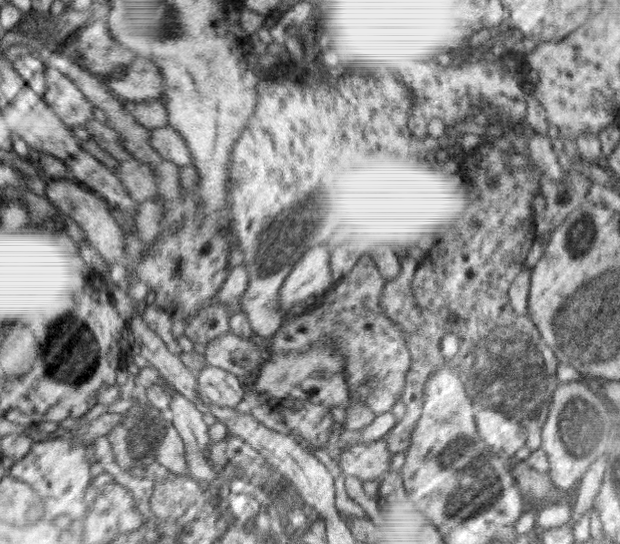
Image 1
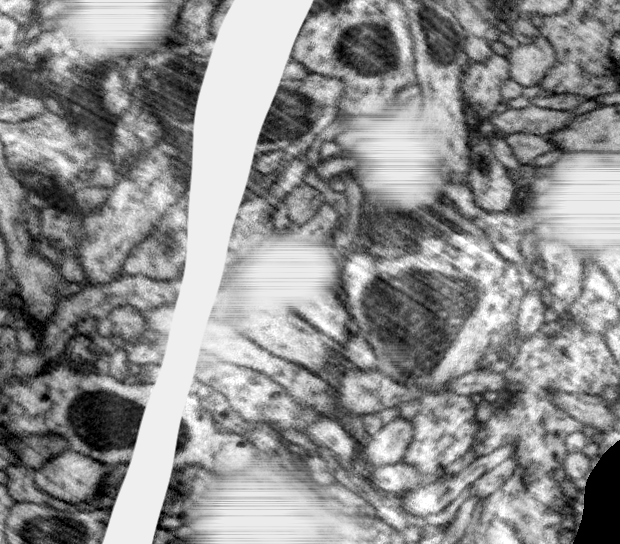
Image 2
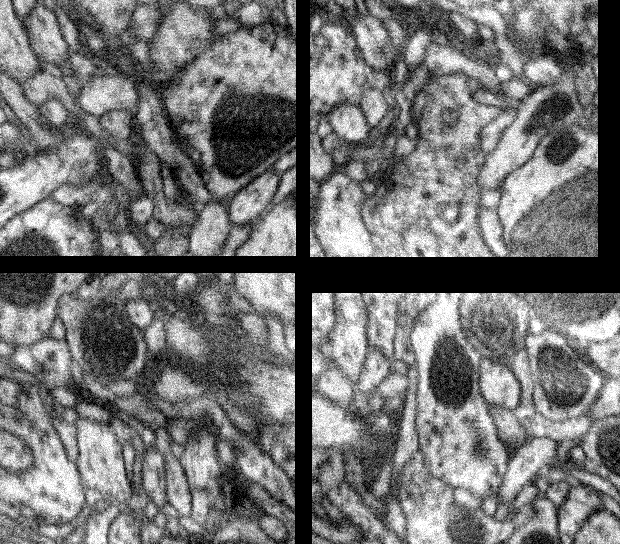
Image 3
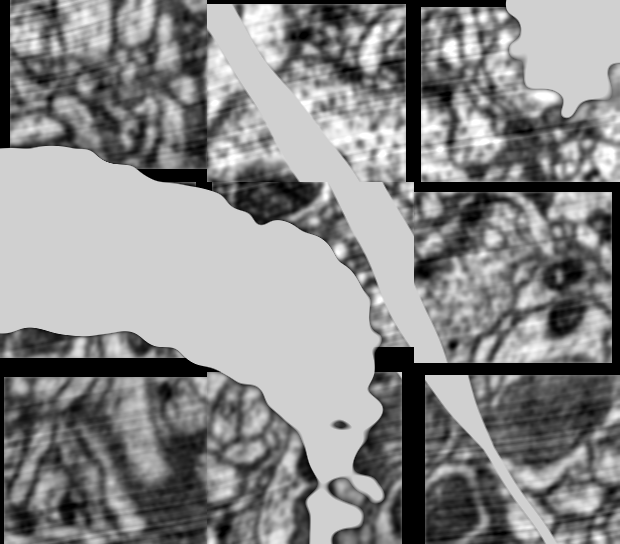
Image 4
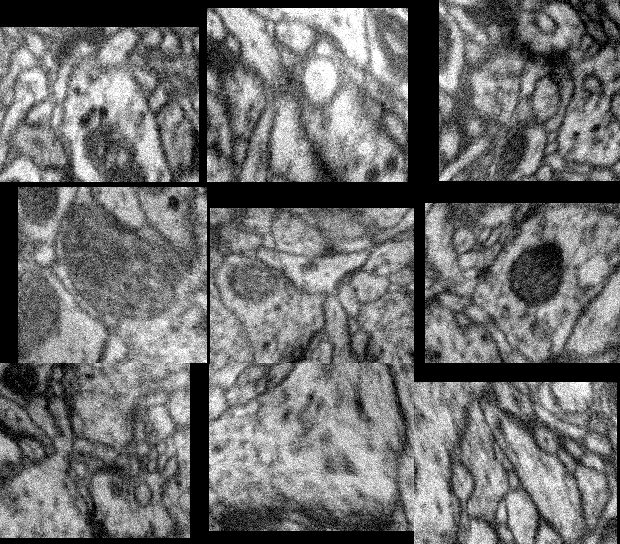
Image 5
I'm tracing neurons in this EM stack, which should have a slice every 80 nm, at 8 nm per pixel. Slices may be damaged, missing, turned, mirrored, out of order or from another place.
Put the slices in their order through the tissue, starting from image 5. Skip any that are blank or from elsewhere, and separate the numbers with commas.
5, 1, 4, 3, 2

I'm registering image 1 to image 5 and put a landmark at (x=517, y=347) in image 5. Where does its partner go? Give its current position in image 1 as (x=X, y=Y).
(x=84, y=264)

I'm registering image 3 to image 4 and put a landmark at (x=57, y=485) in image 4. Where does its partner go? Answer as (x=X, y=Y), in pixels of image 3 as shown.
(x=205, y=469)

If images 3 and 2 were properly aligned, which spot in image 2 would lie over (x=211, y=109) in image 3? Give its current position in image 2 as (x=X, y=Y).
(x=446, y=274)

